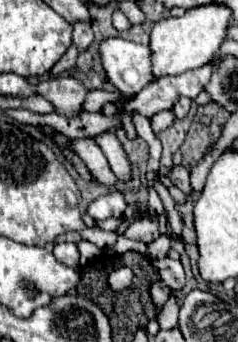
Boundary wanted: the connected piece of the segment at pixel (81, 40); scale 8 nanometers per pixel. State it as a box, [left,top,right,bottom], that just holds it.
[74,23,94,53]

